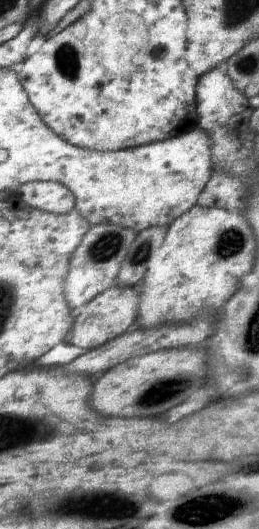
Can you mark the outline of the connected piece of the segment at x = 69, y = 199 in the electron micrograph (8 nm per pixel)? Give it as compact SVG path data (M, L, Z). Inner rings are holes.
M27 182L18 187L17 194L23 203L55 215L71 211L76 202L73 192L57 182Z

